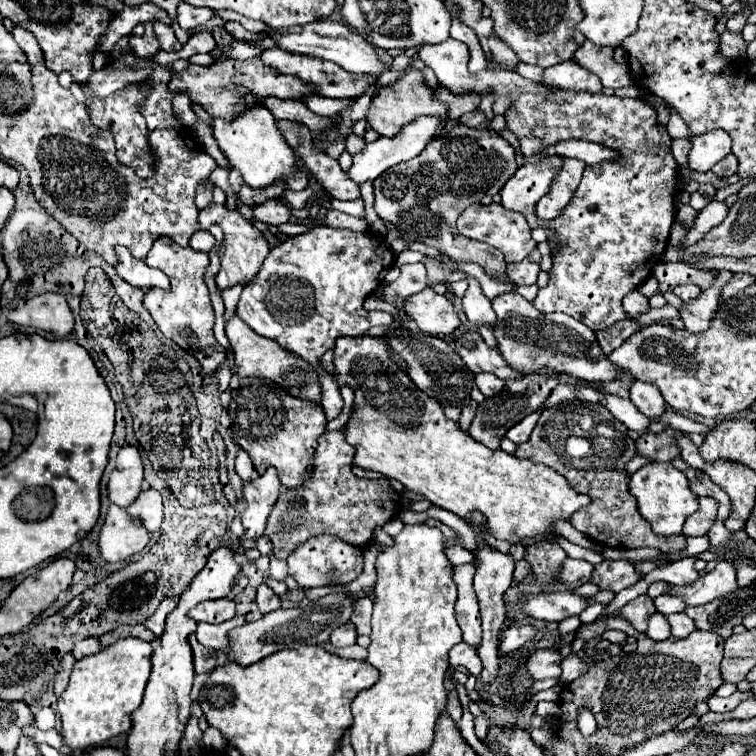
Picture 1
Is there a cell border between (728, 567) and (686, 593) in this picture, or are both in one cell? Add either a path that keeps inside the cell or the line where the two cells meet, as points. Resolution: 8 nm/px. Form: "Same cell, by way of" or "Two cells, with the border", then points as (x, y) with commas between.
Same cell, by way of (720, 581), (690, 599)

